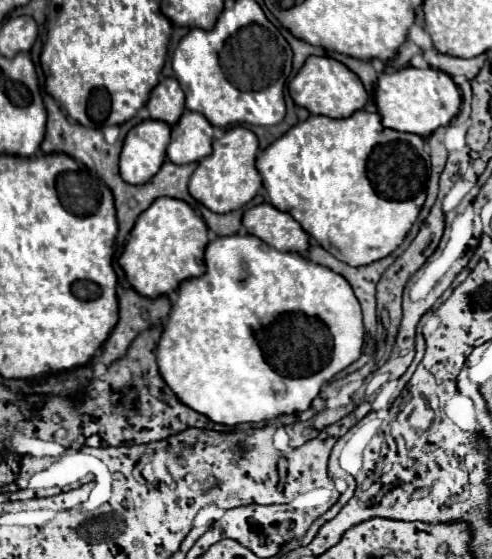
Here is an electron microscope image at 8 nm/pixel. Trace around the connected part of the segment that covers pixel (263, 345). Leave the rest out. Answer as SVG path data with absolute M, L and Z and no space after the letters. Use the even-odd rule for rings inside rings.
M233 234L233 236L223 236L223 238L217 238L217 240L209 242L207 250L205 250L205 266L207 266L207 270L205 270L203 276L197 276L197 278L191 278L191 280L185 280L183 284L179 284L177 302L171 308L171 314L167 318L167 324L163 328L163 334L161 334L157 350L155 350L161 378L175 392L175 396L183 404L187 404L191 410L195 410L195 412L199 412L199 414L207 416L209 420L213 420L217 424L223 424L223 426L237 426L237 424L243 424L243 422L261 422L261 420L277 418L281 414L303 412L303 410L307 410L311 406L311 400L319 394L323 382L329 382L337 372L341 372L343 368L347 368L349 364L353 364L361 356L363 334L365 334L361 306L357 302L351 286L347 284L347 280L343 276L339 276L337 272L331 272L327 266L315 264L315 262L303 258L297 252L275 250L275 248L267 246L263 240L259 240L255 236L249 236L249 234Z

